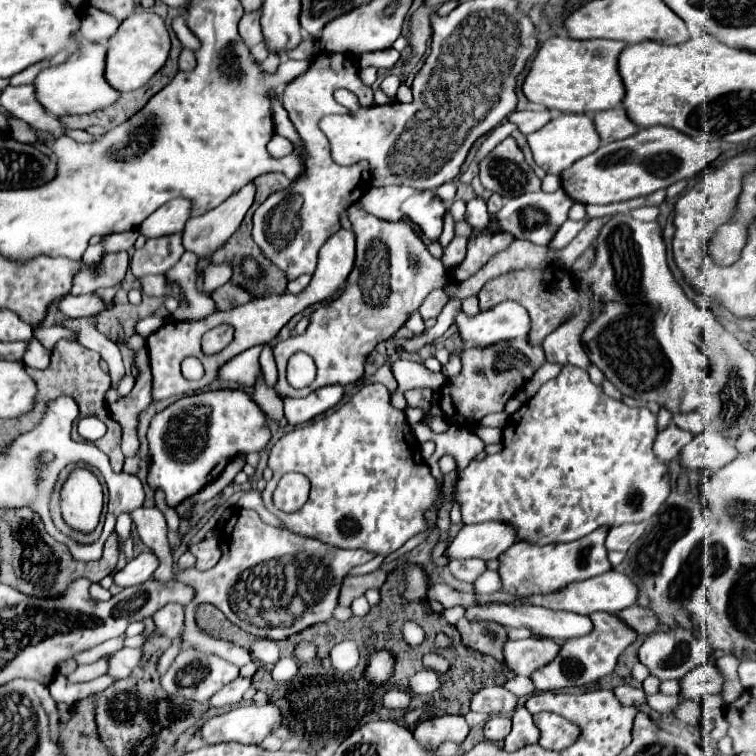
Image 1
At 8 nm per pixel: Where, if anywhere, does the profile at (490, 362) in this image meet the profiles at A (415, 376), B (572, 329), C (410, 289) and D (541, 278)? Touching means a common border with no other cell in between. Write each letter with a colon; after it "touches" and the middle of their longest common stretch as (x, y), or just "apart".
A: touches (443, 385)
B: touches (544, 351)
C: apart
D: touches (532, 342)

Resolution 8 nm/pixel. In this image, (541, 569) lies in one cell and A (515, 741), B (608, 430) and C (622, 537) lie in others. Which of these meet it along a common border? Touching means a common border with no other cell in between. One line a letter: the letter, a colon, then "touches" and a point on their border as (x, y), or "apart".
A: apart
B: touches (565, 541)
C: touches (605, 540)

